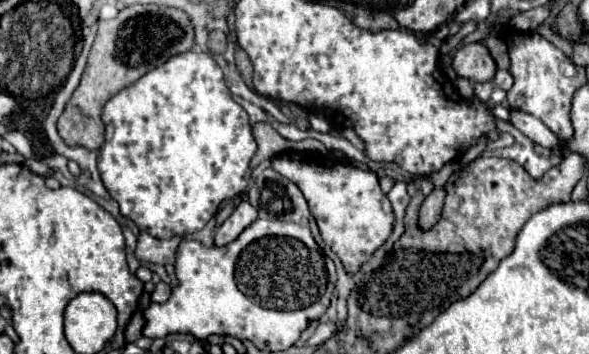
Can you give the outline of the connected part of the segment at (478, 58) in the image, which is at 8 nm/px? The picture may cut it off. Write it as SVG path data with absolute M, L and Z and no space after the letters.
M471 43L465 45L463 49L459 49L453 57L453 71L457 73L457 77L469 79L469 81L491 81L495 75L495 61L491 59L489 51L485 45Z

